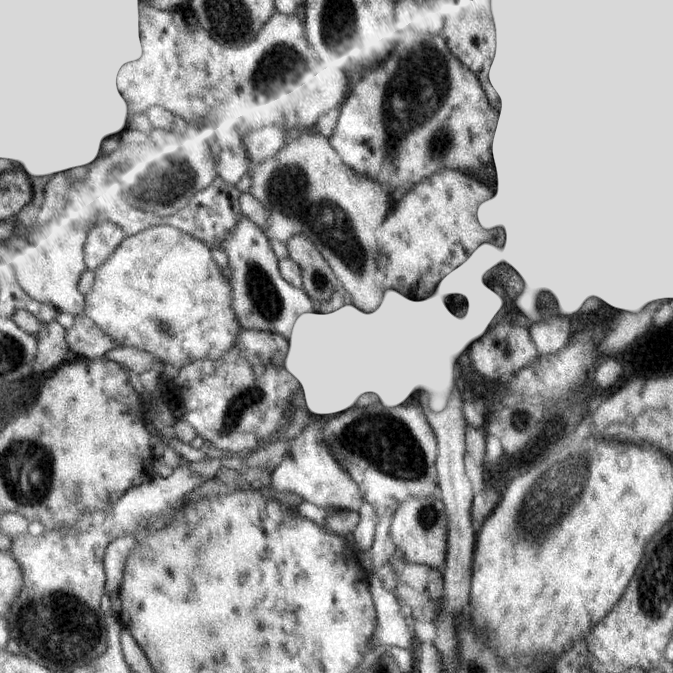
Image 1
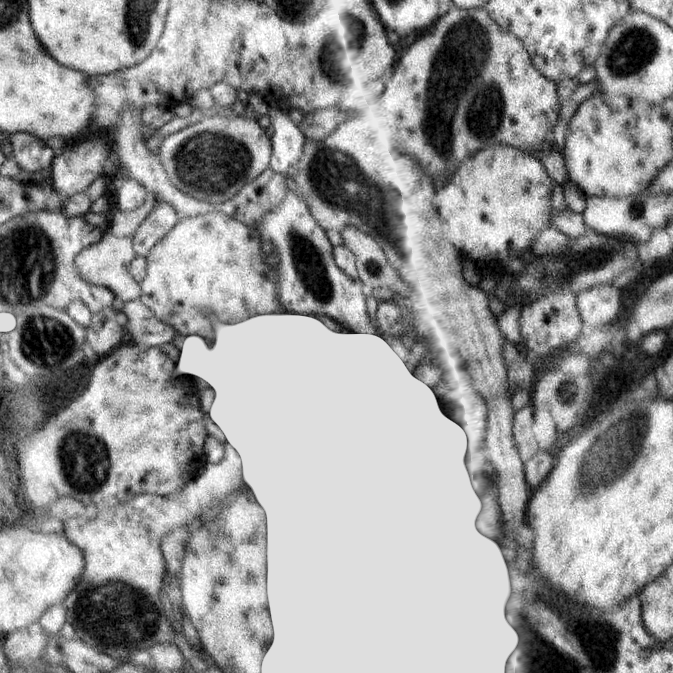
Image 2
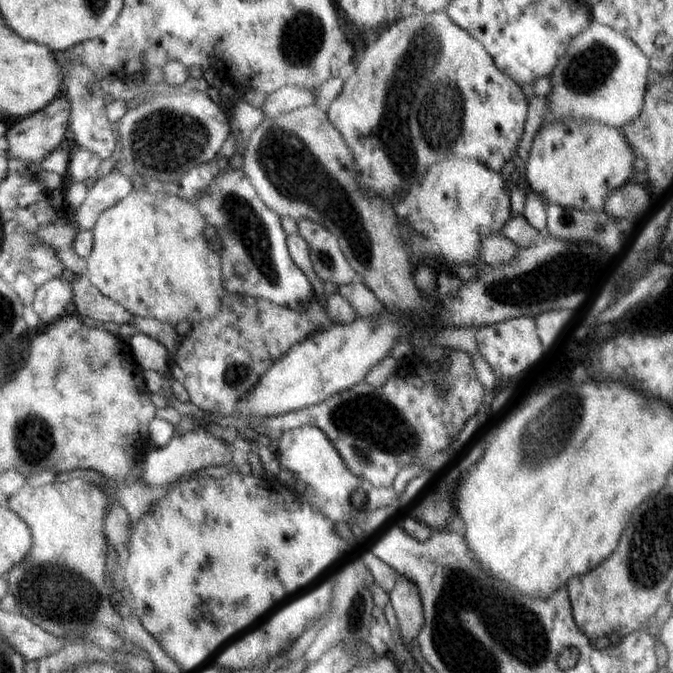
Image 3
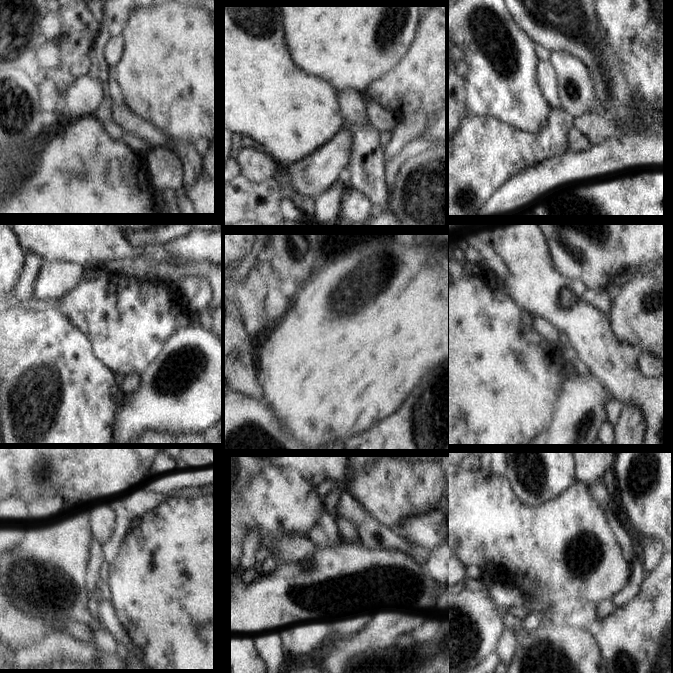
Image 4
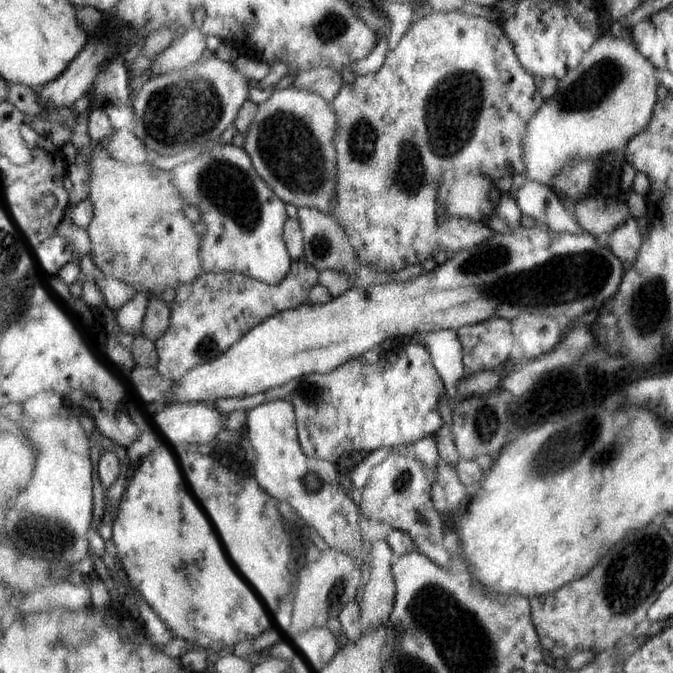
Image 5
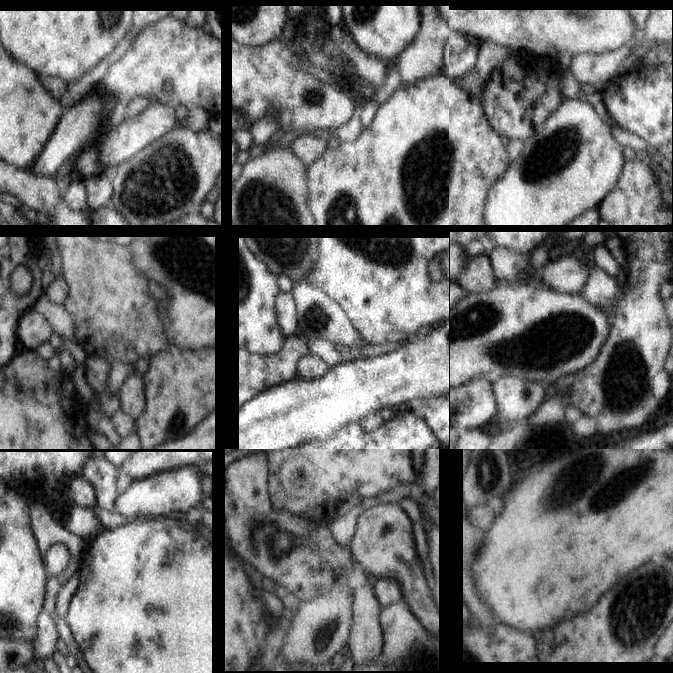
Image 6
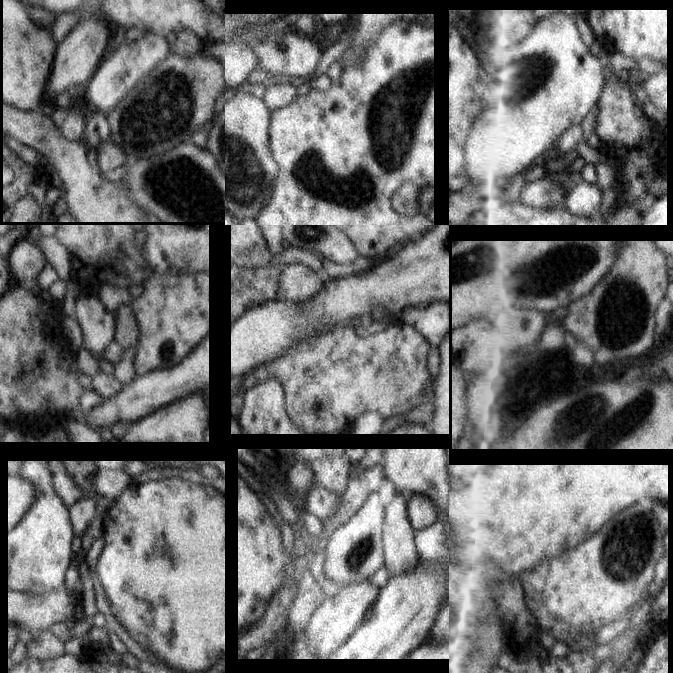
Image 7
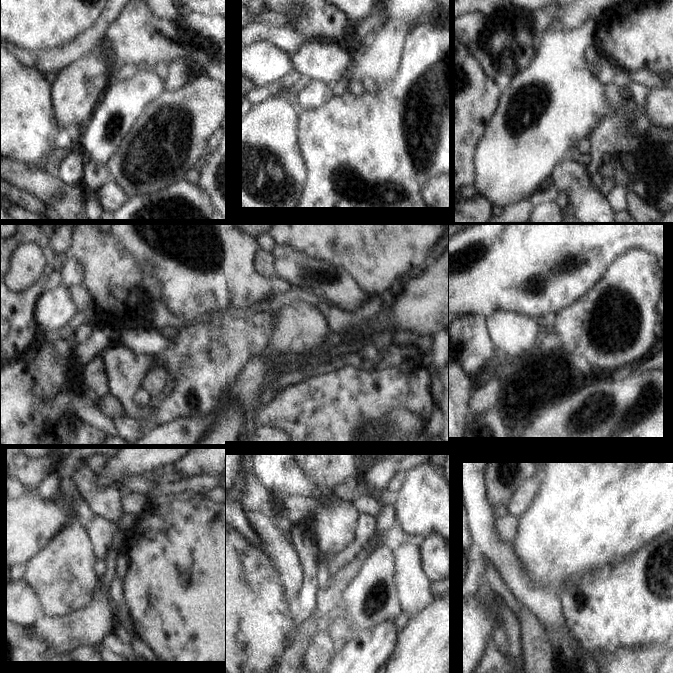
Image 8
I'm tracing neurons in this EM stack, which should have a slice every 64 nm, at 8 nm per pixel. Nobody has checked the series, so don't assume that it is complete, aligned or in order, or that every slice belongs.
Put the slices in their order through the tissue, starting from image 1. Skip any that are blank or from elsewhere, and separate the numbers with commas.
1, 2, 3, 4, 5, 6, 7, 8

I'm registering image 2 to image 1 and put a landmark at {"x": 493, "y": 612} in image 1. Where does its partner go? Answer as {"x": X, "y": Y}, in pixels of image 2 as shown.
{"x": 547, "y": 582}

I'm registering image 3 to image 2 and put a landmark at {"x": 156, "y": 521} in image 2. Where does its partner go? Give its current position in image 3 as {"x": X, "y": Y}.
{"x": 101, "y": 502}

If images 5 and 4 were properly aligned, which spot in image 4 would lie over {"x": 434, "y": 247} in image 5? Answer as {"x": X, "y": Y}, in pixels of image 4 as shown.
{"x": 250, "y": 552}

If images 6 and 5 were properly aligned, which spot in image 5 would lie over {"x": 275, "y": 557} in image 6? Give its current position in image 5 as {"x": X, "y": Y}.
{"x": 295, "y": 498}

